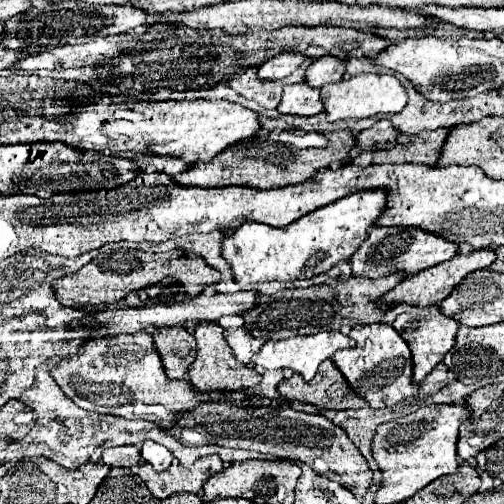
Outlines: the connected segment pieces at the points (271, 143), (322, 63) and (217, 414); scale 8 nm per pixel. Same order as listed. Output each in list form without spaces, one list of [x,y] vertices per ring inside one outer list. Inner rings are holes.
[[[260,130],[254,134],[254,138],[246,138],[242,142],[236,142],[234,146],[228,146],[228,150],[222,150],[222,154],[206,160],[196,162],[188,166],[184,172],[174,176],[174,182],[178,186],[198,186],[198,188],[216,188],[216,186],[250,186],[258,190],[270,190],[270,188],[284,188],[306,182],[310,176],[318,172],[318,168],[326,168],[336,162],[344,162],[354,148],[354,136],[350,130],[338,130],[338,132],[304,132],[304,130],[284,130],[278,134],[278,138],[268,136],[270,132]]]
[[[322,56],[308,66],[308,70],[304,72],[304,82],[312,88],[322,88],[324,84],[340,82],[344,78],[344,72],[346,72],[344,60],[334,56]]]
[[[206,402],[202,406],[196,406],[190,414],[182,414],[182,418],[170,424],[166,432],[176,440],[184,442],[186,446],[218,444],[228,448],[258,450],[262,454],[272,454],[282,460],[300,460],[314,468],[316,474],[326,476],[348,488],[356,498],[362,498],[370,488],[372,470],[368,468],[364,456],[350,442],[342,428],[334,426],[320,414],[308,414],[290,406],[276,410],[268,406],[236,406]]]

